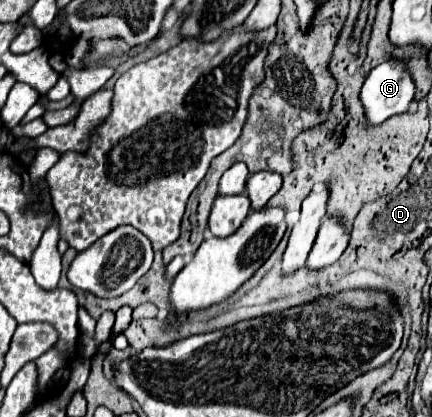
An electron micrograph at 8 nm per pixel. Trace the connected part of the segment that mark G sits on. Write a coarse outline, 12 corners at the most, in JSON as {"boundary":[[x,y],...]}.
{"boundary":[[386,60],[360,92],[380,124],[408,112],[416,86],[404,60]]}

